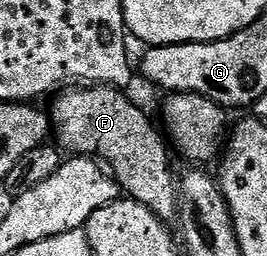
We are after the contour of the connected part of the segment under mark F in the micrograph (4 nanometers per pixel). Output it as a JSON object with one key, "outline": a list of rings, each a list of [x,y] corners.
{"outline":[[[108,85],[69,87],[58,92],[52,98],[53,121],[51,117],[52,128],[53,125],[57,128],[56,144],[66,154],[100,159],[122,194],[143,203],[163,222],[169,223],[179,213],[179,185],[175,173],[173,177],[169,170],[166,138],[161,138],[148,115],[121,93],[124,92],[120,88]]]}

